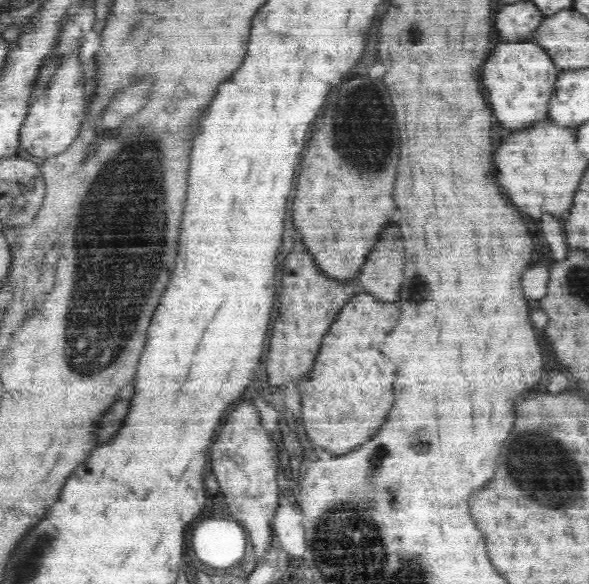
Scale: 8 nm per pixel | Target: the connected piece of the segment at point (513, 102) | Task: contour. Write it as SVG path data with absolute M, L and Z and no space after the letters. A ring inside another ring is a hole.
M534 41L498 44L484 64L482 84L488 88L488 100L500 124L520 130L549 118L548 103L559 73L545 49Z

